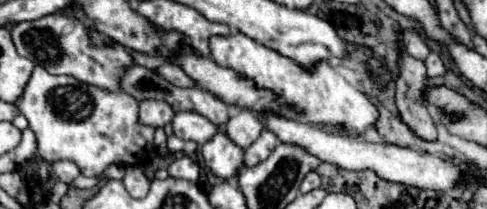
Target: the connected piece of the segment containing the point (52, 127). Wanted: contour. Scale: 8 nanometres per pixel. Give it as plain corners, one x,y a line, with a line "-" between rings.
36,67
22,99
16,103
20,113
28,119
30,129
38,139
38,153
44,161
74,161
82,175
100,177
110,165
140,165
154,157
154,129
138,123
138,101
122,91
104,91
88,83
80,83
68,75
50,75
44,67

